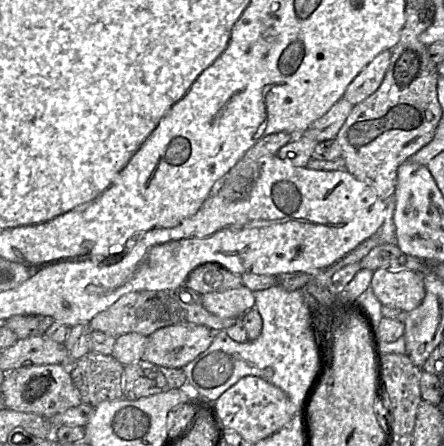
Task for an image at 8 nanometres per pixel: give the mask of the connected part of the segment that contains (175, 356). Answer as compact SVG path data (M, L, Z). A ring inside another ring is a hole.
M193 324L163 327L147 337L142 360L166 368L182 368L210 347L216 332Z

